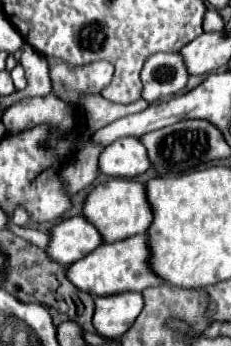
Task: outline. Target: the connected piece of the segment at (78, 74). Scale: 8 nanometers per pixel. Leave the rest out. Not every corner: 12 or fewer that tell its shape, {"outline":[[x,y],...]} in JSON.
{"outline":[[49,61],[53,93],[75,105],[79,93],[99,93],[115,67],[95,61],[69,69]]}

